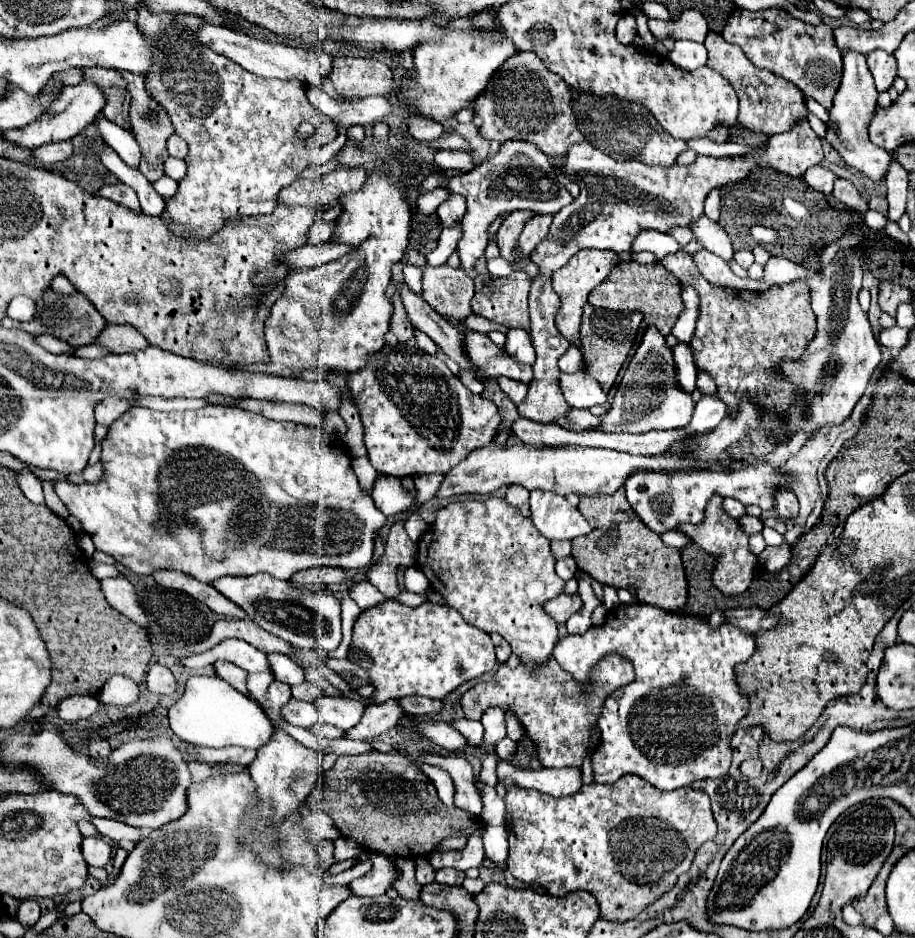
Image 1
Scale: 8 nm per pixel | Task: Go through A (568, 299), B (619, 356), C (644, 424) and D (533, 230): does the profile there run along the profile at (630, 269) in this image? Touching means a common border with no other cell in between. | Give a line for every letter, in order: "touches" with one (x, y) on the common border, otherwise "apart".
A: touches (601, 281)
B: touches (616, 310)
C: touches (657, 330)
D: apart

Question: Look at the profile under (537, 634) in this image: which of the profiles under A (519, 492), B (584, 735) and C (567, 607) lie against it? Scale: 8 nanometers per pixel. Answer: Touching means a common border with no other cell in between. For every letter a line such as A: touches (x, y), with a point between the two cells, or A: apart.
A: touches (516, 508)
B: touches (538, 666)
C: touches (547, 612)

